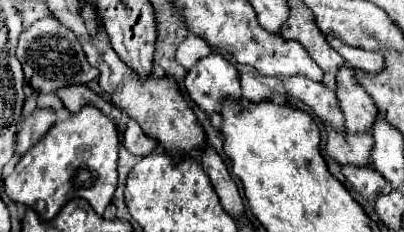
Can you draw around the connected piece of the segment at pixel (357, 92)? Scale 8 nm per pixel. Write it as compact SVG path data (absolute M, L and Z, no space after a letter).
M342 65L336 75L336 95L340 109L346 117L346 129L352 133L370 131L372 123L378 115L374 99L366 93L366 89L358 83L354 75L354 67Z

